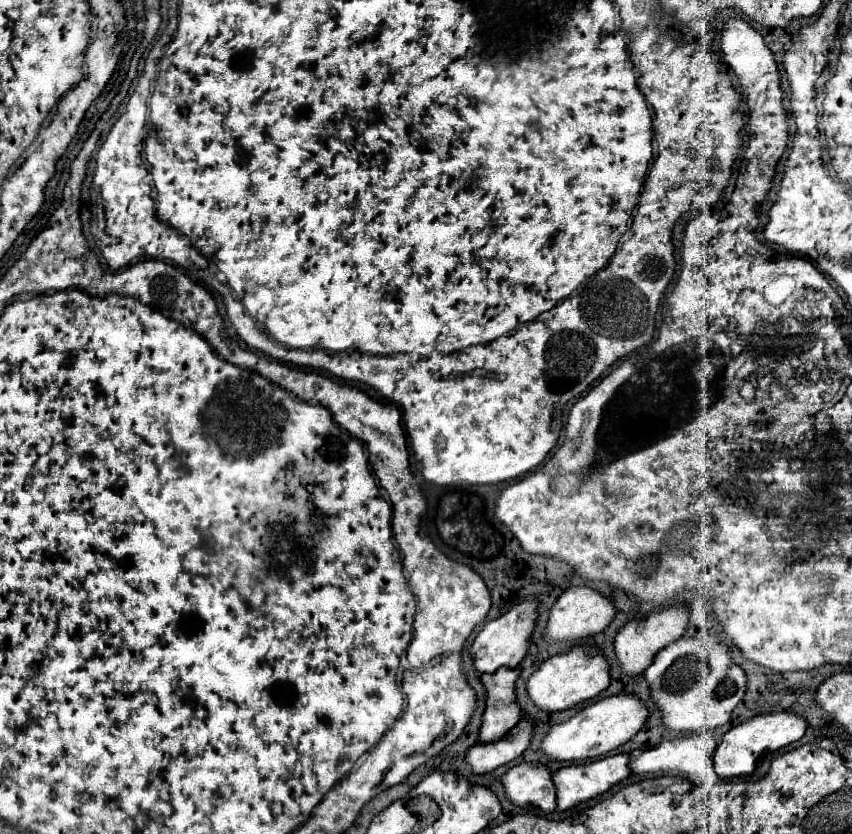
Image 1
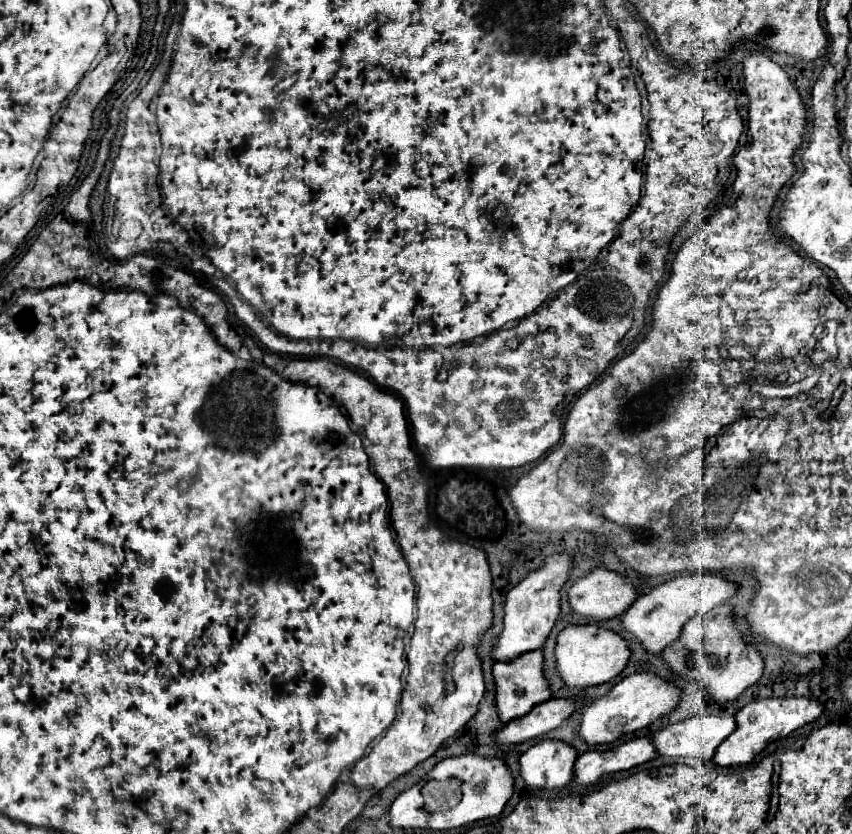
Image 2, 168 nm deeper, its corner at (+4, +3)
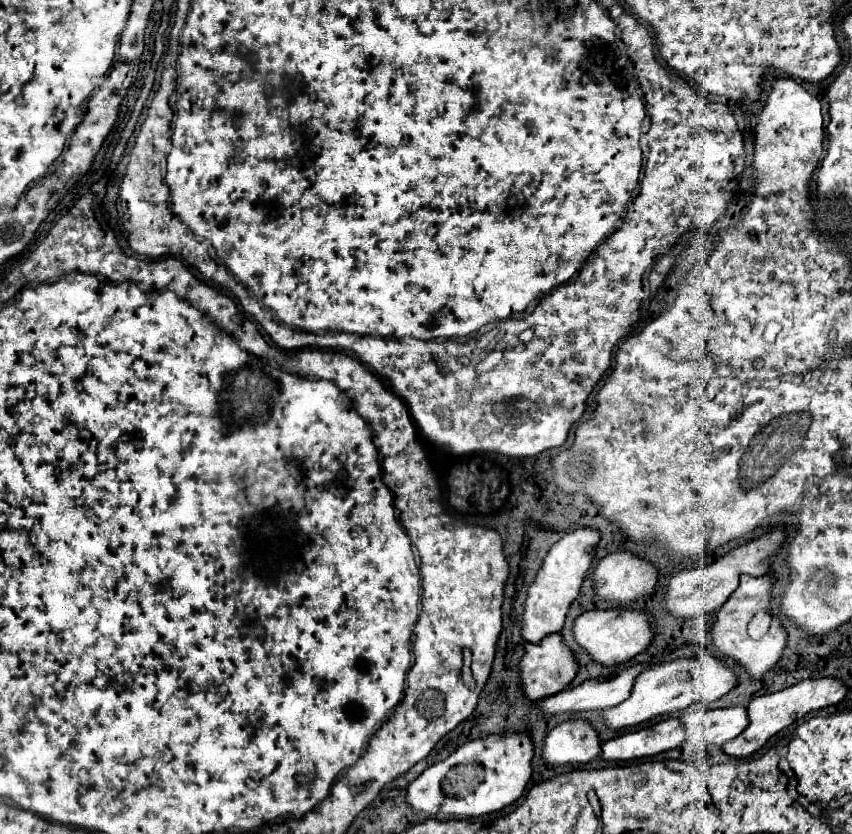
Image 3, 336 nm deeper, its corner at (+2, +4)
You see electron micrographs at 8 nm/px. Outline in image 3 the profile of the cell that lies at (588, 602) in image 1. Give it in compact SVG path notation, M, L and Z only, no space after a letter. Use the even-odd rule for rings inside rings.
M616 550L612 554L608 554L606 558L602 558L594 570L594 588L596 594L602 600L610 600L616 602L616 606L628 606L630 602L652 594L654 586L658 582L658 570L652 562L636 556L630 550Z

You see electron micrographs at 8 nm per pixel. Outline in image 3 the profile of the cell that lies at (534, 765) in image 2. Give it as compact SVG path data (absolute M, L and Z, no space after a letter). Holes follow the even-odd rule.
M566 720L546 736L544 760L548 764L586 764L596 756L600 756L600 738L588 720Z

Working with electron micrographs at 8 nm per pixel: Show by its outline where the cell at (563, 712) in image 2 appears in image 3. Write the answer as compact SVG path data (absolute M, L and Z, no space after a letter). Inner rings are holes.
M634 664L626 670L622 670L620 674L616 676L610 676L610 678L594 678L594 680L586 680L582 682L580 686L576 688L568 688L568 690L562 690L554 696L548 696L544 700L540 700L540 708L542 712L546 714L562 714L562 712L578 712L578 710L604 710L604 708L612 708L620 702L624 702L630 692L632 692L632 684L636 680L636 676L644 670L644 668L650 668L652 664Z

